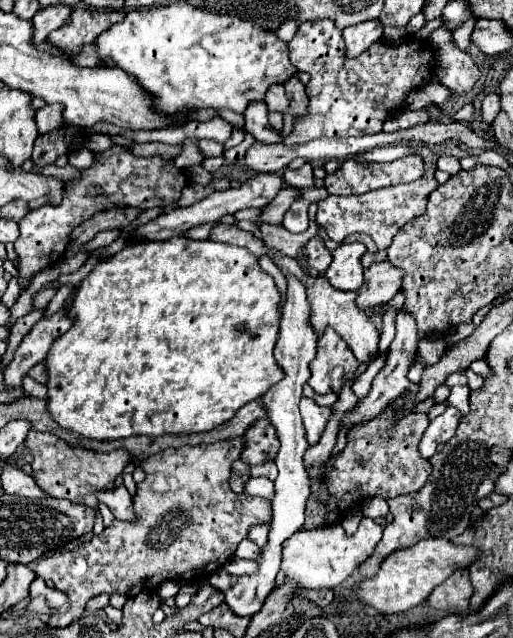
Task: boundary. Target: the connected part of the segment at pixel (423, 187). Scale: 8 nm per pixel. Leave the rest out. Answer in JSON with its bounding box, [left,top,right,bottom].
[316,145,438,249]

